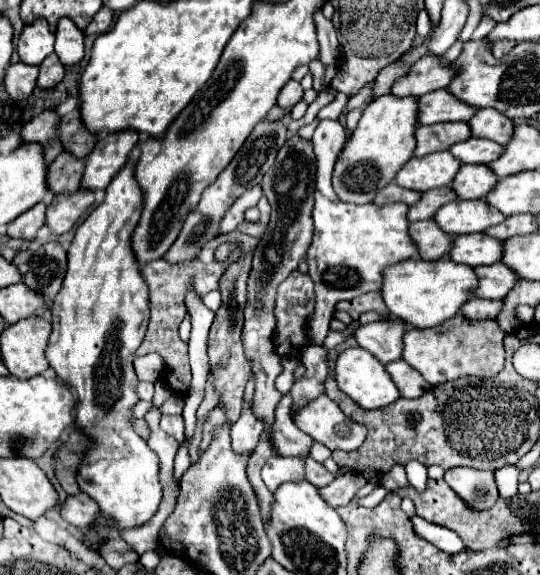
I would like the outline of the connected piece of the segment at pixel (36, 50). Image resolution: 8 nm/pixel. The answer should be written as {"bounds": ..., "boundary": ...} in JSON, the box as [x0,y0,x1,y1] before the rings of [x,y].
{"bounds":[18,19,54,65],"boundary":[[[36,19],[34,23],[24,27],[24,31],[20,33],[20,39],[18,39],[18,55],[26,65],[40,65],[52,51],[54,51],[54,33],[48,29],[46,19]]]}

